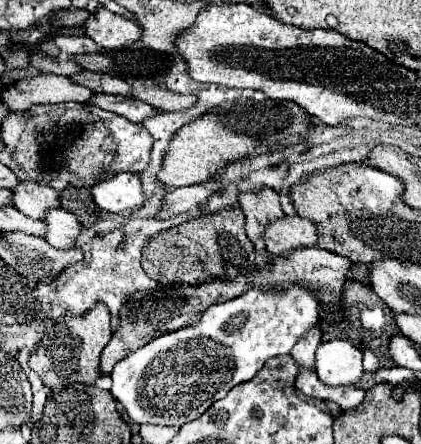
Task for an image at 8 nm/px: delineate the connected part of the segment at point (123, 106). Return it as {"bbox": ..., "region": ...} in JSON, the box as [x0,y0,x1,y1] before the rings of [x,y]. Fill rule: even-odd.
{"bbox":[87,93,155,123],"region":[[[97,93],[95,97],[91,97],[87,101],[89,105],[97,105],[101,109],[107,109],[115,115],[125,117],[131,123],[141,123],[143,117],[149,117],[155,113],[155,109],[139,99],[131,99],[131,97],[123,97],[123,95],[105,95],[105,93]]]}

